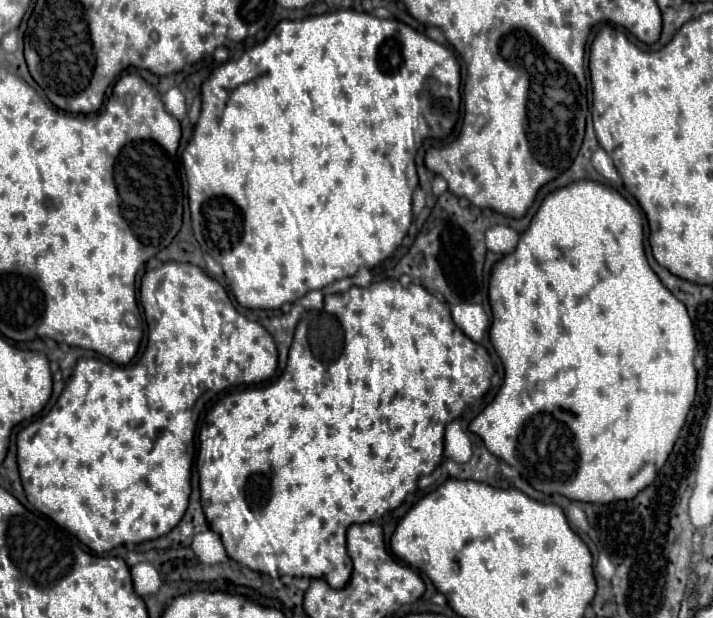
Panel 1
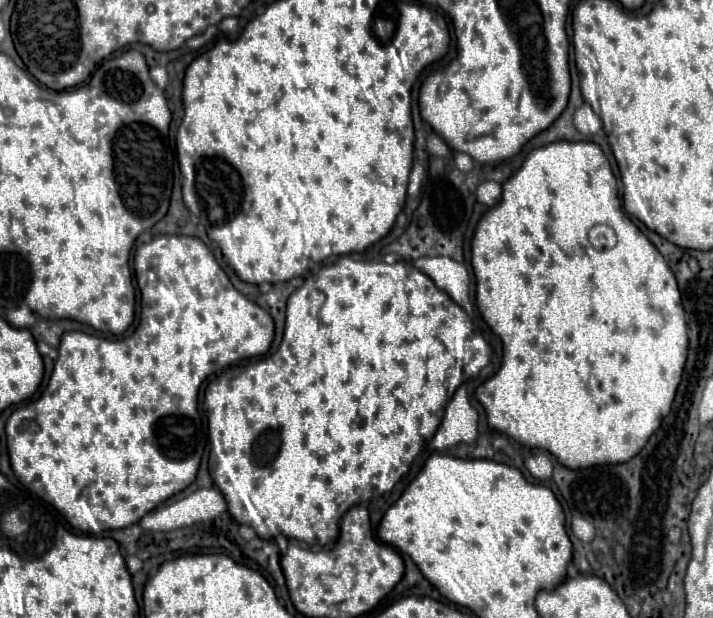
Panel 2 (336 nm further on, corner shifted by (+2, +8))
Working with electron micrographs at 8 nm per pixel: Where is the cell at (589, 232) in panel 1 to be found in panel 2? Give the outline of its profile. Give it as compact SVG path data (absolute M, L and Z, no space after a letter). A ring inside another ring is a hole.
M561 140L529 152L521 168L509 180L503 182L501 200L493 208L489 208L477 222L473 242L471 242L471 266L475 272L475 282L477 282L475 300L481 310L481 316L503 342L503 364L499 372L491 380L481 384L475 392L477 400L485 406L489 426L509 434L511 438L515 438L527 448L543 448L555 454L557 460L571 470L597 466L597 464L619 464L631 460L645 446L649 436L659 428L661 420L671 410L677 386L681 382L685 358L687 358L688 333L675 274L671 272L665 258L659 254L659 250L625 214L621 200L617 196L617 180L599 144ZM597 224L607 224L615 230L617 234L615 248L595 250L591 246L587 234Z

